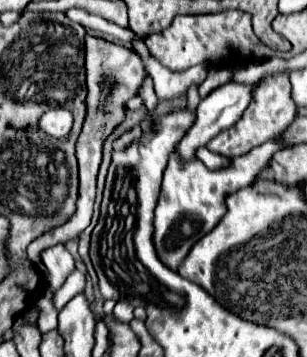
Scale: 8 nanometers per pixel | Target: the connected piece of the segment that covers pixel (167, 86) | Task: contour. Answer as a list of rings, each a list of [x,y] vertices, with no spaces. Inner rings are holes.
[[[140,35],[134,37],[132,47],[136,47],[136,51],[144,57],[148,75],[150,75],[152,81],[154,81],[156,97],[158,97],[160,101],[168,101],[168,99],[184,97],[186,91],[188,91],[188,87],[198,85],[198,83],[202,83],[202,79],[206,79],[206,71],[208,71],[208,67],[192,67],[192,69],[186,69],[184,73],[168,71],[168,69],[162,67],[154,57],[150,57],[150,53],[146,51],[144,39],[142,39]]]

